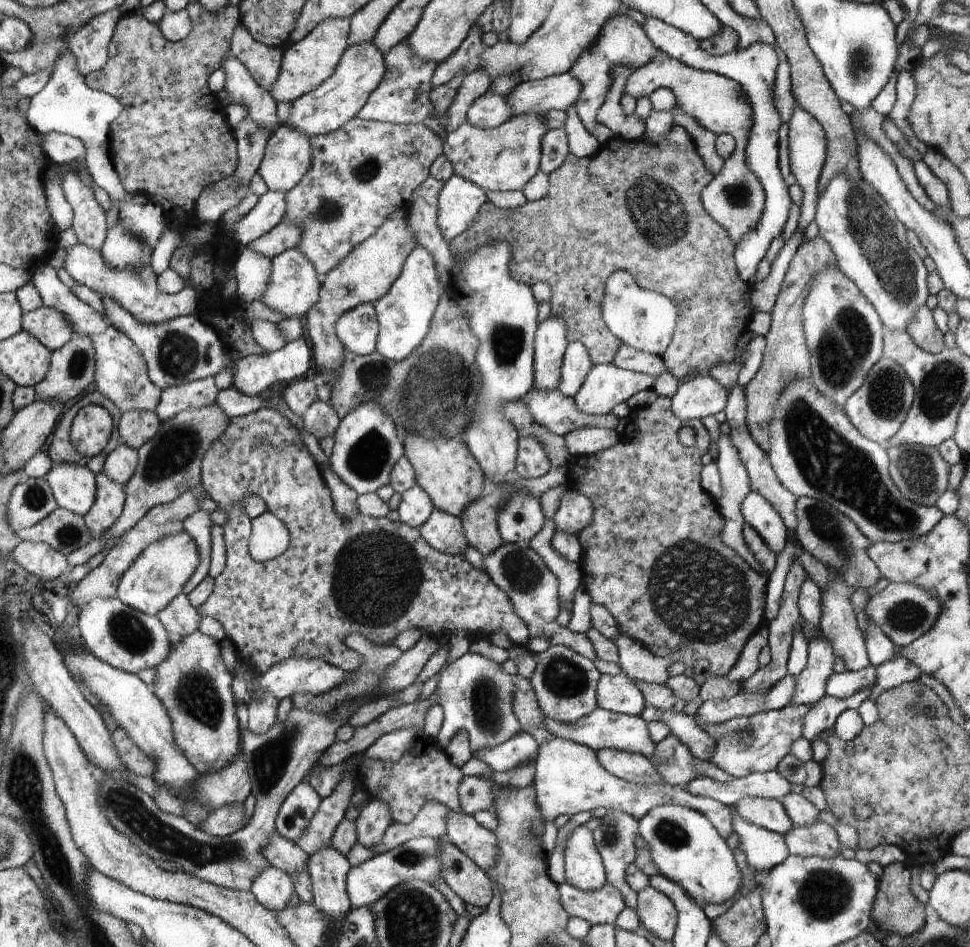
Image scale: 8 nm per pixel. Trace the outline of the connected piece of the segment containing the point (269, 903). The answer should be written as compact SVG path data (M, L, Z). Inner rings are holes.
M270 865L258 874L258 878L250 886L250 891L264 908L275 913L289 905L295 890L290 875Z

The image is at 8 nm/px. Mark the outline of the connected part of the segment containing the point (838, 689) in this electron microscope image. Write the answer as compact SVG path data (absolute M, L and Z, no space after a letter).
M868 665L868 668L856 672L834 673L826 682L825 694L839 699L847 699L854 696L858 690L876 686L876 668Z

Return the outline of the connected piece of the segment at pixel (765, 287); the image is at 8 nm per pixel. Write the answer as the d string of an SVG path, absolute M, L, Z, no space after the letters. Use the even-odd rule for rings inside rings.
M796 229L796 232L790 237L790 240L786 244L783 244L783 247L780 249L780 254L776 256L776 260L772 262L768 278L762 280L762 282L755 282L751 286L750 304L752 304L754 313L762 312L771 314L786 271L798 247L804 240L804 234Z

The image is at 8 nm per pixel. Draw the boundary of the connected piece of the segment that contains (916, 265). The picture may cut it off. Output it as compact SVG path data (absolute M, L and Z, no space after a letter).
M836 174L817 200L815 221L820 236L832 248L840 270L858 286L858 290L874 307L885 330L908 332L912 316L920 306L926 305L926 299L930 295L927 284L929 273L923 265L923 258L916 254L908 242L905 233L907 228L884 202L884 198L866 180L852 182L844 174Z

